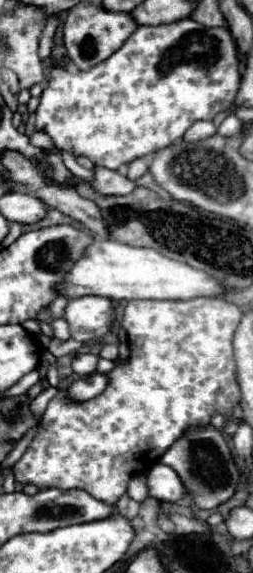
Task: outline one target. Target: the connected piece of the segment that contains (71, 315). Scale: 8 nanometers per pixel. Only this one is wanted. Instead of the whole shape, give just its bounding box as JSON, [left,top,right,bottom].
[65,296,113,342]

